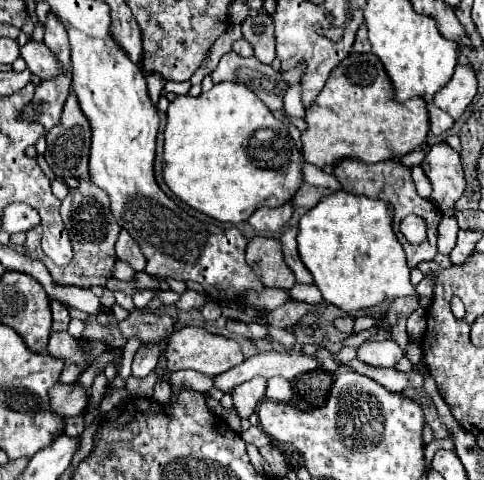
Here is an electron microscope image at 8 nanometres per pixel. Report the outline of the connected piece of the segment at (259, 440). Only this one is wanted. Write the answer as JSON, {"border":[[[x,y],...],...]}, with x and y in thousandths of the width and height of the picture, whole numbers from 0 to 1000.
{"border":[[[514,890],[510,898],[502,898],[502,902],[498,902],[498,915],[502,915],[506,923],[523,923],[531,935],[539,935],[539,931],[556,927],[552,906],[548,906],[535,890]]]}

